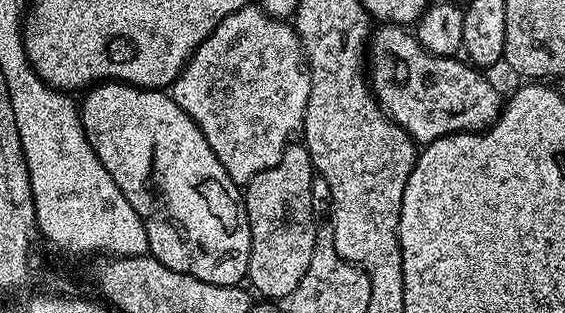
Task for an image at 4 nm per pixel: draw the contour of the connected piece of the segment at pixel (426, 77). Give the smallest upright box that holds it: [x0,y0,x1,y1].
[366,22,506,146]

